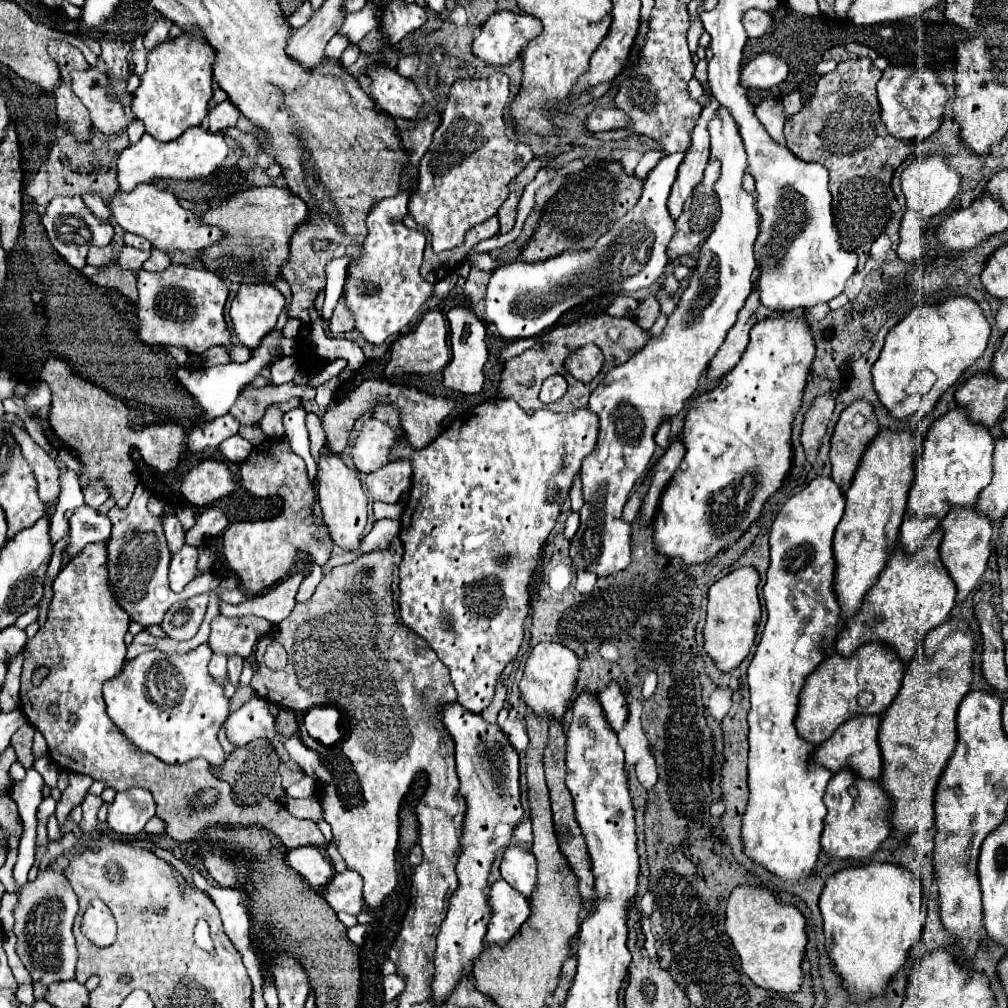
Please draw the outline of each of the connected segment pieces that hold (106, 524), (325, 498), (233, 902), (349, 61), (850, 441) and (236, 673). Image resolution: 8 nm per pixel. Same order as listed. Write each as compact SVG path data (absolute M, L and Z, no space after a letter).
M84 505L74 511L74 517L70 519L70 539L64 545L64 551L70 559L74 559L88 543L98 543L110 537L112 523L108 521L108 515L98 513L96 509Z
M328 445L322 447L320 459L318 459L318 473L316 473L316 483L318 483L318 499L320 499L320 509L324 515L324 521L328 525L328 531L332 535L332 541L342 547L344 551L354 551L360 547L360 535L366 527L366 515L368 515L368 497L364 493L362 481L356 473L356 469L350 469L340 457L334 457Z
M194 875L194 883L198 889L204 889L208 893L210 899L214 899L220 915L222 915L222 923L224 923L224 933L228 937L232 937L232 945L236 949L242 951L244 957L244 965L252 983L252 975L260 975L259 962L256 961L256 951L252 947L252 939L250 939L250 919L246 913L246 905L244 905L244 891L238 889L224 889L216 883L212 883L210 879L202 877L202 875Z
M350 44L350 46L348 46L343 52L339 61L343 67L347 68L357 61L359 55L360 50L358 46L356 44Z
M856 399L856 403L850 403L850 405L842 411L842 415L840 415L840 419L838 419L836 427L834 427L834 435L832 435L832 439L830 439L832 479L834 479L840 487L846 487L846 485L852 481L854 471L856 471L856 467L858 467L858 461L860 461L864 449L866 449L868 443L878 435L878 431L880 431L880 425L878 425L878 421L876 421L874 407L872 407L866 399Z
M232 657L232 659L228 659L228 679L230 679L230 683L232 683L234 687L238 687L242 663L244 663L242 657Z

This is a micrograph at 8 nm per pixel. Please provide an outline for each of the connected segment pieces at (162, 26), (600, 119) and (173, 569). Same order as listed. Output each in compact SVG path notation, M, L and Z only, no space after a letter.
M156 21L152 25L152 29L144 35L144 47L146 49L154 49L160 43L164 43L164 39L168 39L168 29L170 29L168 25L170 25L168 21Z
M594 109L586 121L592 133L618 131L630 125L630 119L620 109Z
M184 545L170 561L170 587L174 593L180 593L186 583L200 575L198 567L198 549Z

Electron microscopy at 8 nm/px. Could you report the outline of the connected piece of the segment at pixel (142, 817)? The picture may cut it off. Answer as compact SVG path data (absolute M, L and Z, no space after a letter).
M142 787L118 791L108 809L108 825L120 835L136 835L154 817L156 805Z

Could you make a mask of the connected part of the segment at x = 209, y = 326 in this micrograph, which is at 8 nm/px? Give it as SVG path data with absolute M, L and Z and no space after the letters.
M170 265L162 273L140 269L138 293L138 333L144 343L176 345L186 349L188 353L202 355L208 347L230 341L230 333L224 323L224 303L228 297L228 287L214 273L182 265Z

